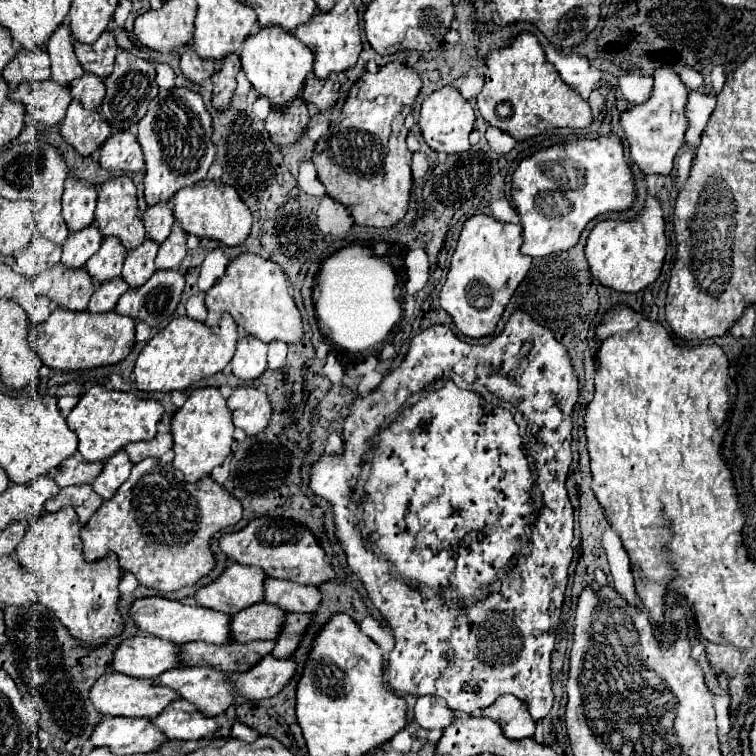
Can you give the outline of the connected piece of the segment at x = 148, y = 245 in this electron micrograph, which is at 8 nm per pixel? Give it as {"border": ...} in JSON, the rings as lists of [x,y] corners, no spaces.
{"border":[[[146,240],[140,248],[132,250],[132,254],[126,254],[124,270],[122,270],[122,280],[130,288],[142,286],[156,272],[156,266],[154,266],[156,252],[158,252],[158,246]]]}

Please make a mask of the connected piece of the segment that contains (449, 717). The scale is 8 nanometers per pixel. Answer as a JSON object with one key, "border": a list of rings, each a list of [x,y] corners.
{"border":[[[420,696],[414,708],[414,718],[426,730],[444,730],[454,720],[454,712],[438,696]]]}

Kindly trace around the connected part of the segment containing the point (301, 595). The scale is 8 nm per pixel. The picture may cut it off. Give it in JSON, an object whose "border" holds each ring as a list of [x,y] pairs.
{"border":[[[268,578],[266,580],[266,602],[272,602],[284,610],[288,608],[310,608],[310,612],[316,612],[320,606],[320,590],[316,586],[304,586],[292,580],[280,580],[280,578]]]}

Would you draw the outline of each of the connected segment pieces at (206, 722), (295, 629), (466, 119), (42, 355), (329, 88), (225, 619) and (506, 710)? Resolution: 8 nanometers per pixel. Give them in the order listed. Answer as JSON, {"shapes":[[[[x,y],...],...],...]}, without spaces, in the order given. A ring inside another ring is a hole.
{"shapes":[[[[186,700],[168,706],[168,710],[164,710],[154,722],[172,740],[202,740],[214,736],[218,730],[218,722],[212,716],[202,714]]],[[[286,614],[284,628],[276,640],[276,650],[272,650],[272,656],[290,658],[298,648],[306,628],[312,622],[314,622],[314,614]]],[[[444,86],[444,88],[436,90],[434,94],[430,94],[422,102],[418,126],[422,130],[422,136],[424,136],[426,144],[432,150],[446,152],[446,154],[462,154],[470,148],[468,136],[474,130],[474,120],[476,120],[476,116],[474,116],[474,110],[472,110],[470,102],[464,100],[454,86]]],[[[56,308],[44,326],[30,328],[28,342],[34,354],[48,368],[62,372],[88,370],[98,366],[112,366],[122,362],[134,346],[134,322],[122,314],[68,314],[68,310]]],[[[332,74],[328,78],[328,82],[320,82],[318,78],[312,76],[312,78],[308,78],[308,82],[304,86],[302,100],[306,104],[312,104],[316,110],[324,112],[336,104],[338,94],[340,94],[340,82],[338,82],[336,74]]],[[[152,596],[152,598],[140,598],[134,602],[132,618],[142,632],[146,632],[150,636],[168,638],[176,644],[186,644],[192,640],[204,640],[204,642],[220,646],[220,644],[232,642],[232,634],[230,634],[232,616],[204,608],[204,606],[190,606],[190,604],[182,604],[178,600]]],[[[504,696],[498,698],[492,706],[482,710],[484,716],[500,722],[504,736],[512,740],[522,740],[522,738],[532,738],[536,730],[536,722],[528,714],[526,702],[520,702],[518,698]]]]}

